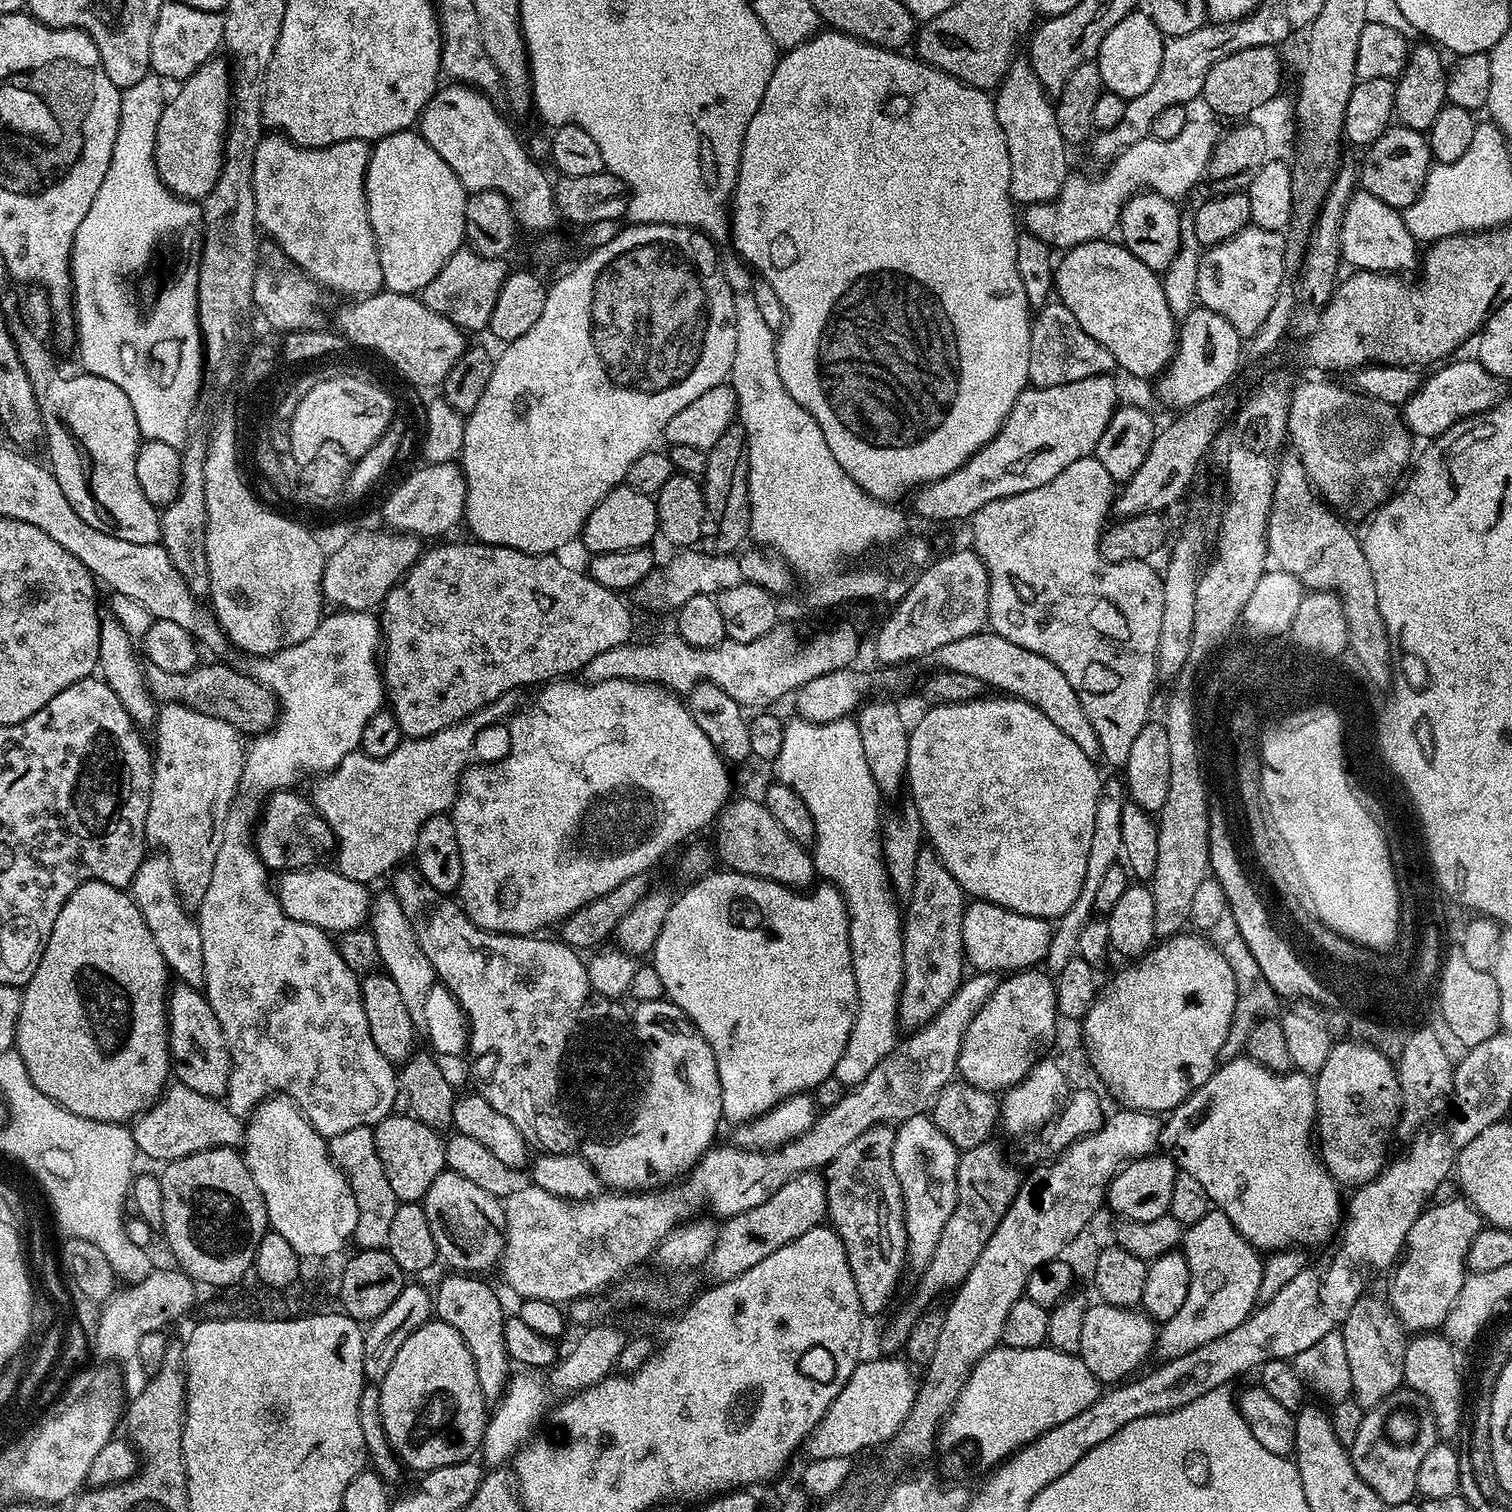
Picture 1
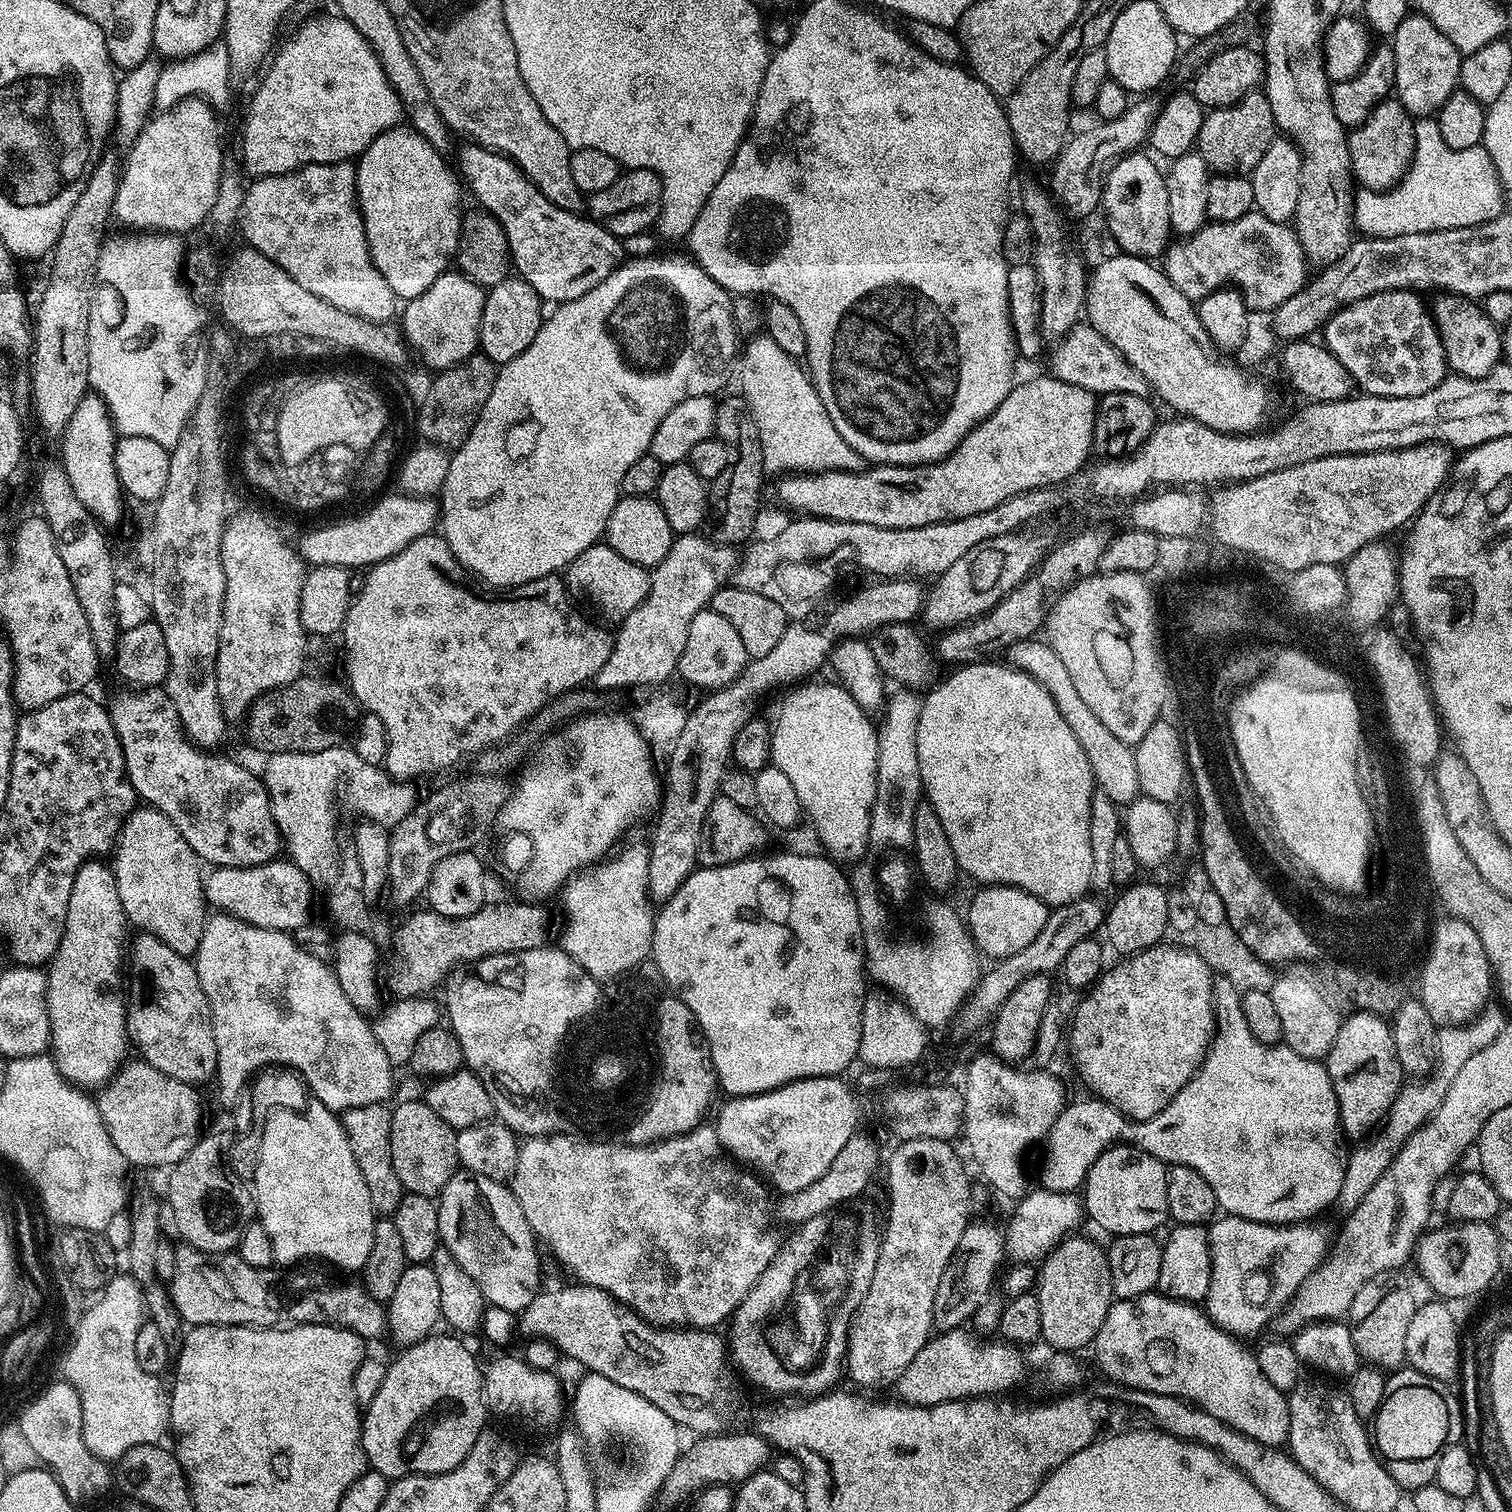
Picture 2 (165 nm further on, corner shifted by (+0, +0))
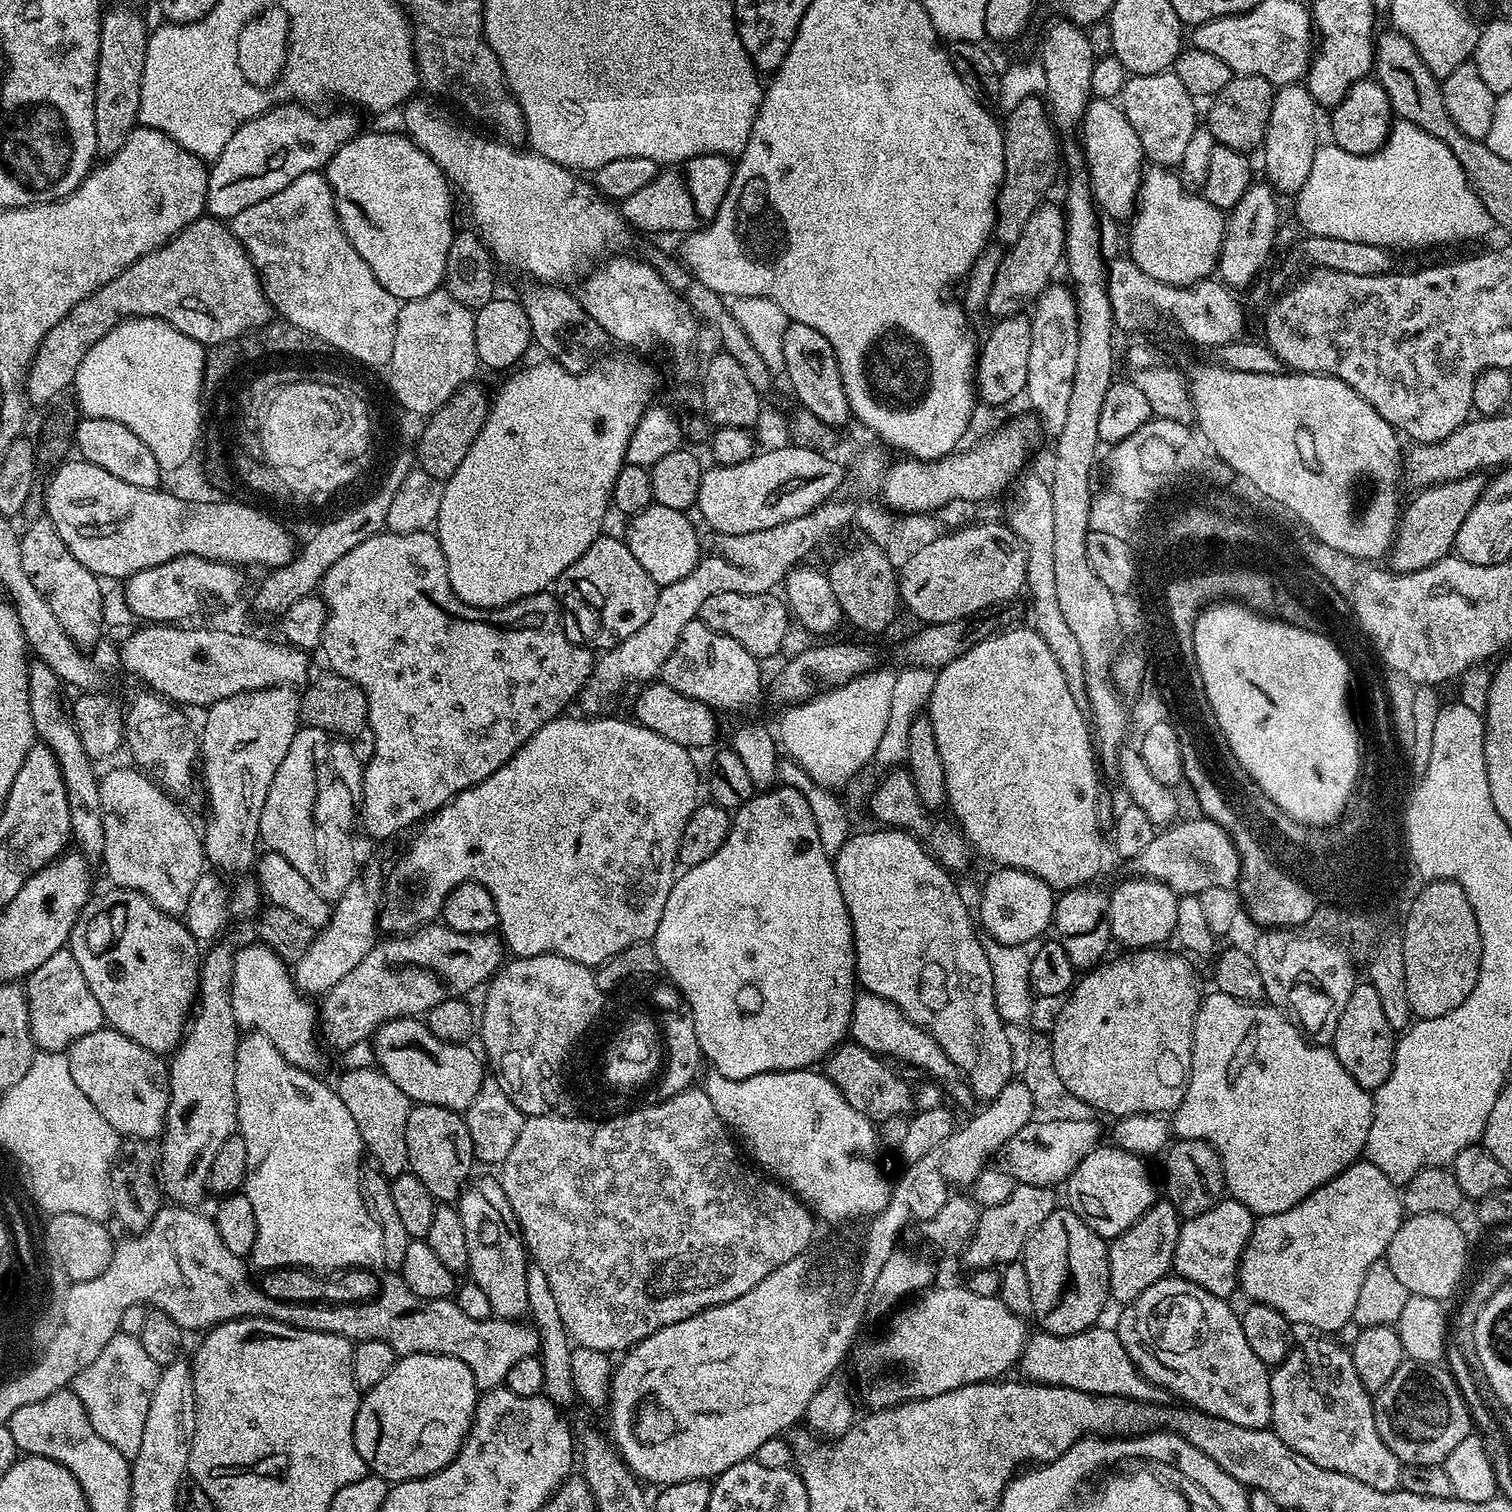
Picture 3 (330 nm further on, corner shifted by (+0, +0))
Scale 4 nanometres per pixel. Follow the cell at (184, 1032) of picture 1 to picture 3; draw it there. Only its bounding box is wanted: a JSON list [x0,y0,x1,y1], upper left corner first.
[67,886,198,1054]

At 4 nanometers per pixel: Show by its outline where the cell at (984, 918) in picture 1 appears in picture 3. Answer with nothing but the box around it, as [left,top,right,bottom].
[979,867,1057,946]

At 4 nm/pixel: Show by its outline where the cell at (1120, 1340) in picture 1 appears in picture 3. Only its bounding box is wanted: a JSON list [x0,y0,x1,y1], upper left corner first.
[1114,1278,1272,1428]

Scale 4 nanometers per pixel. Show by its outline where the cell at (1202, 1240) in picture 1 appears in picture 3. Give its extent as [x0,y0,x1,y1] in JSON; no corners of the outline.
[1239,1162,1406,1333]

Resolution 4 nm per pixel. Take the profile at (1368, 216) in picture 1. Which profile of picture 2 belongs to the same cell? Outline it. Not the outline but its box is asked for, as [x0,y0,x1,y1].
[1434,294,1504,380]

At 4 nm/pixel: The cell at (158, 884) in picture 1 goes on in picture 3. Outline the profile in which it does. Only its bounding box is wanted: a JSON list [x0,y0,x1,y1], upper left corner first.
[99,766,206,916]

